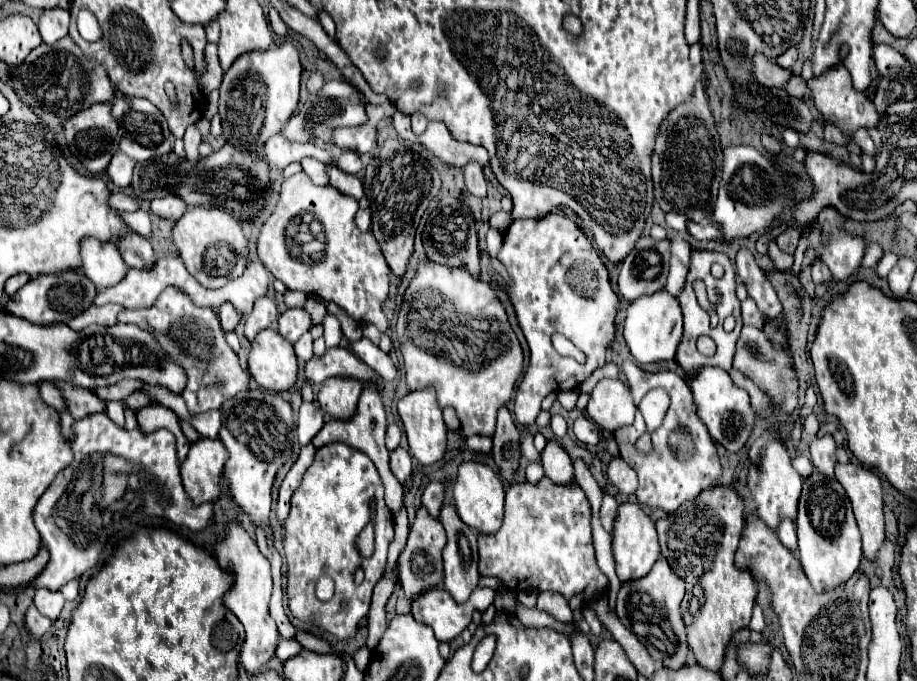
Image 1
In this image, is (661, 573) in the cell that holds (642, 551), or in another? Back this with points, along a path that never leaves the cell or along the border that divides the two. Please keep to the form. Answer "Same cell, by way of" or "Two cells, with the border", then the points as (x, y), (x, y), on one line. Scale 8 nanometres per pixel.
Two cells, with the border (621, 583), (645, 577), (652, 570), (652, 567), (656, 564), (656, 561), (658, 561), (658, 559), (661, 556)

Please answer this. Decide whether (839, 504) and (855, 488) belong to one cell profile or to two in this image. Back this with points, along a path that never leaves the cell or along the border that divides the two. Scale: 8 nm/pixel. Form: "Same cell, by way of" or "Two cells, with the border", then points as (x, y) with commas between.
Two cells, with the border (835, 477), (842, 484), (846, 495), (850, 498), (855, 520), (861, 533), (864, 557)

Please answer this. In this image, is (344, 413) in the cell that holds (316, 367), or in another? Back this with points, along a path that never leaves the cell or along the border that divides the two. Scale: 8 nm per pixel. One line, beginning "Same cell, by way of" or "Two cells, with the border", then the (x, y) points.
Two cells, with the border (316, 388), (321, 386), (321, 384), (325, 383), (328, 379), (334, 377), (352, 377), (352, 379), (358, 379), (358, 381), (363, 382)

